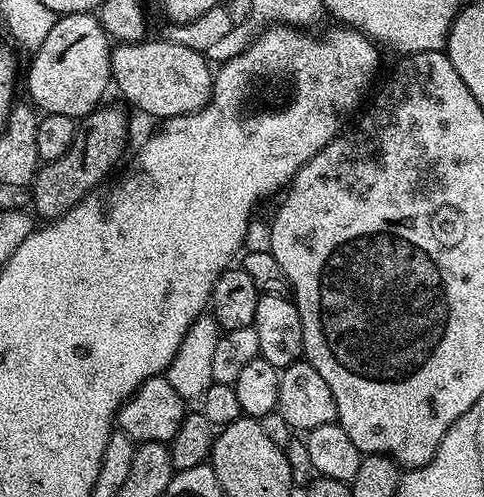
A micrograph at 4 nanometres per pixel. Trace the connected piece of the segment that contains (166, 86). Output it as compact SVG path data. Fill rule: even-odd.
M173 40L119 43L111 49L111 81L134 107L157 120L165 120L192 114L210 102L214 74L207 63L203 53Z

